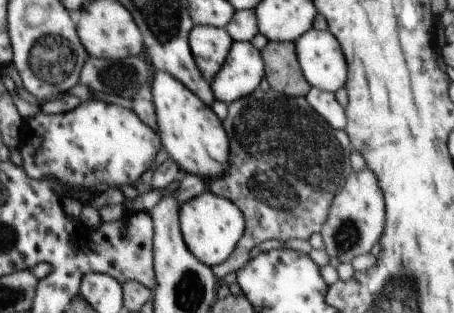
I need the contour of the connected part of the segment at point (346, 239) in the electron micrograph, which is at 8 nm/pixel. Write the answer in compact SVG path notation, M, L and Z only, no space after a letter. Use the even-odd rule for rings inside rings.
M366 167L360 172L352 171L339 193L336 193L331 204L328 218L322 226L321 235L324 241L324 250L340 262L352 262L357 256L370 253L370 249L381 239L385 227L385 200L382 190L378 188L376 175Z

